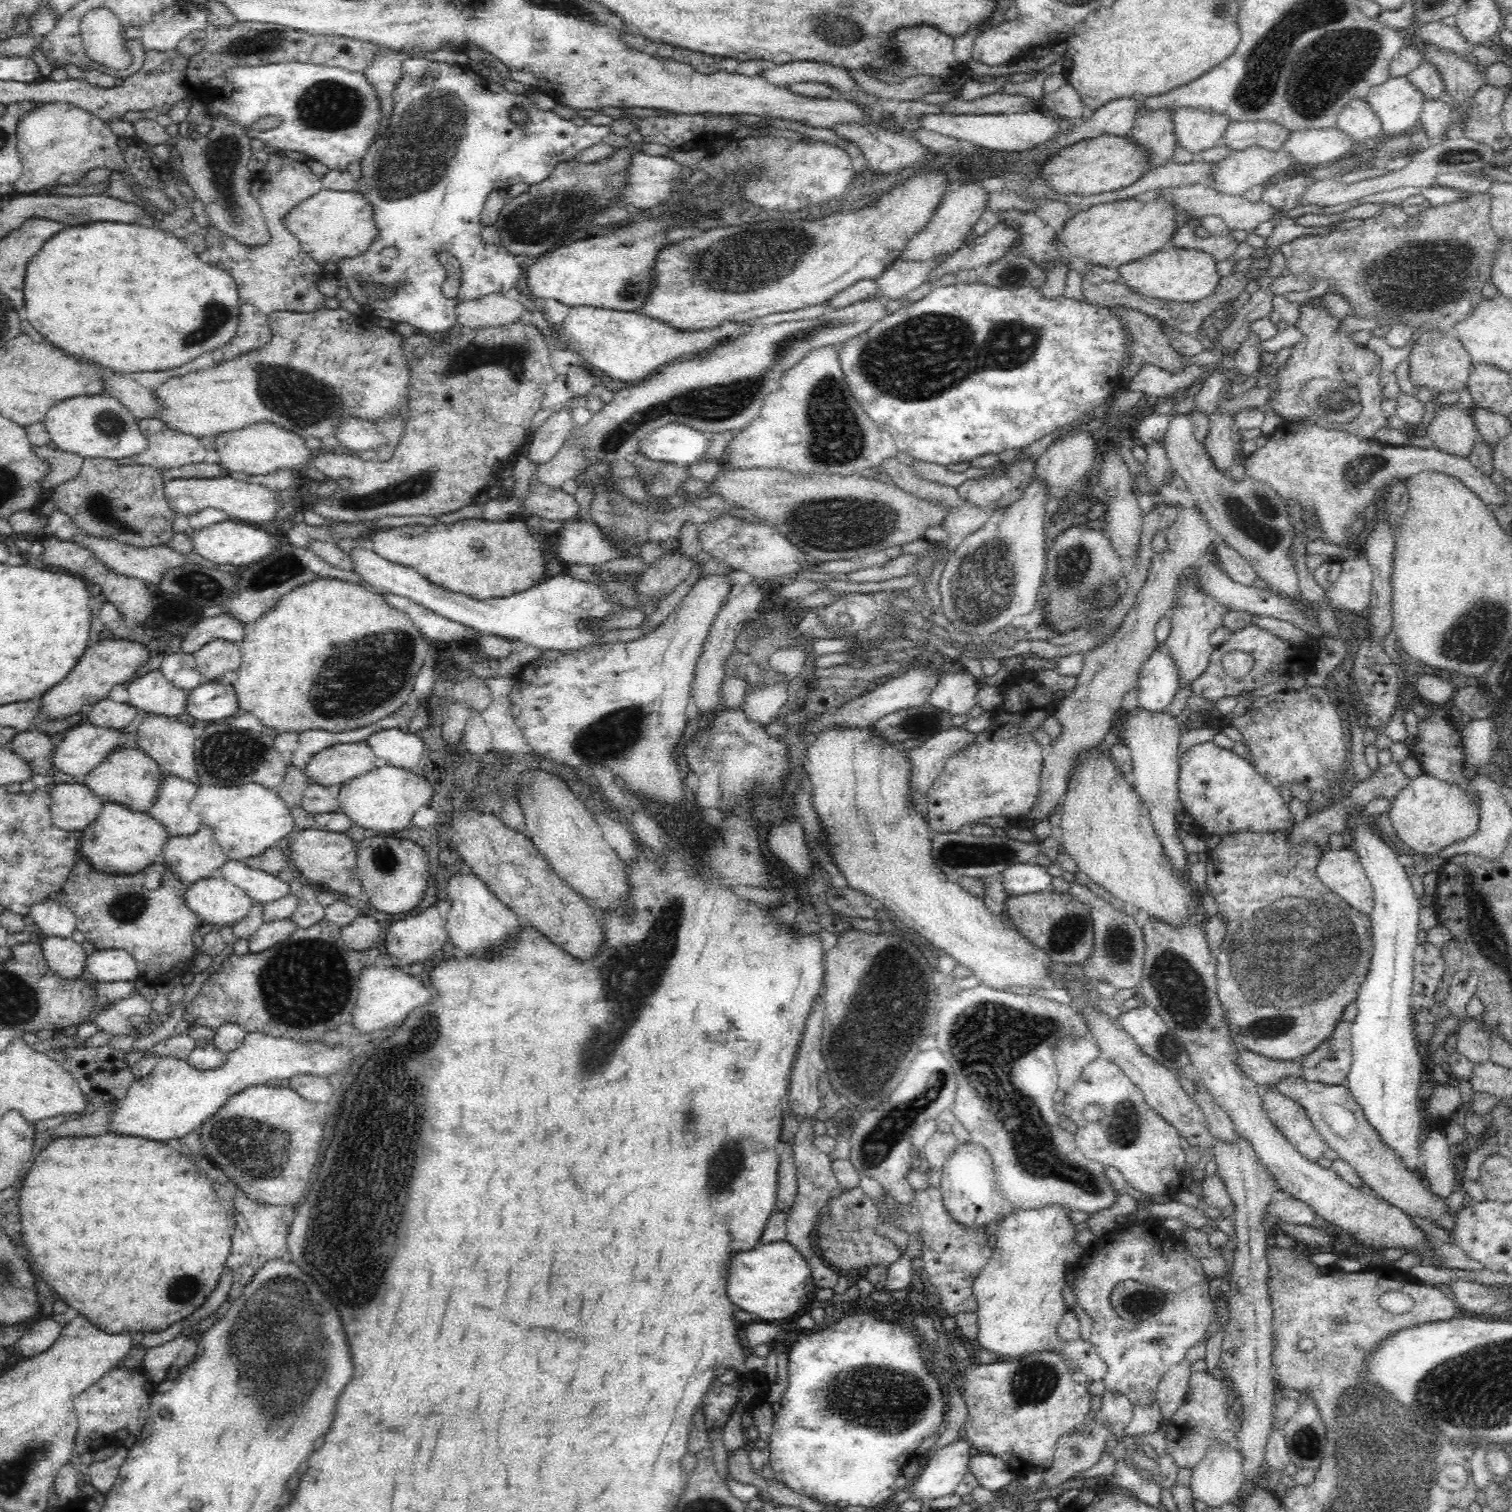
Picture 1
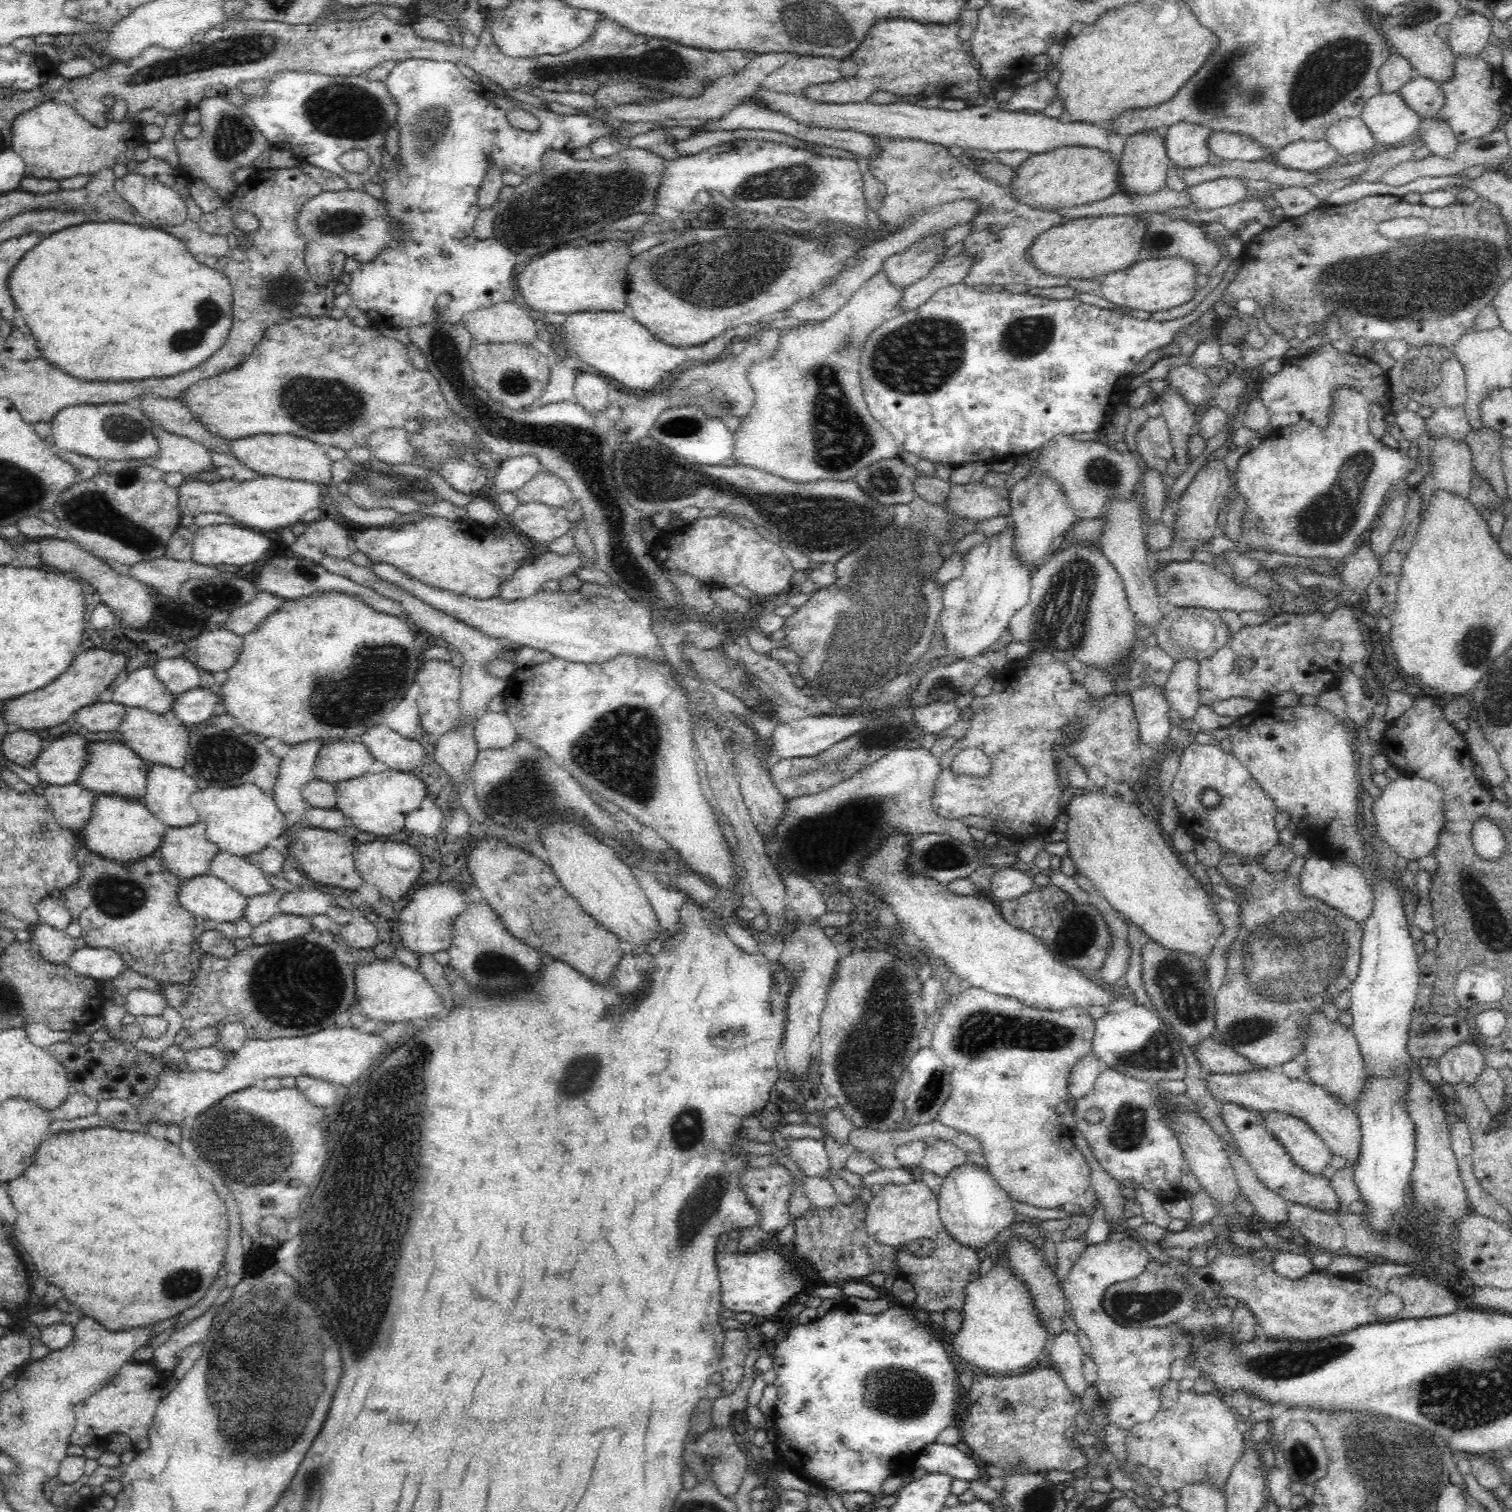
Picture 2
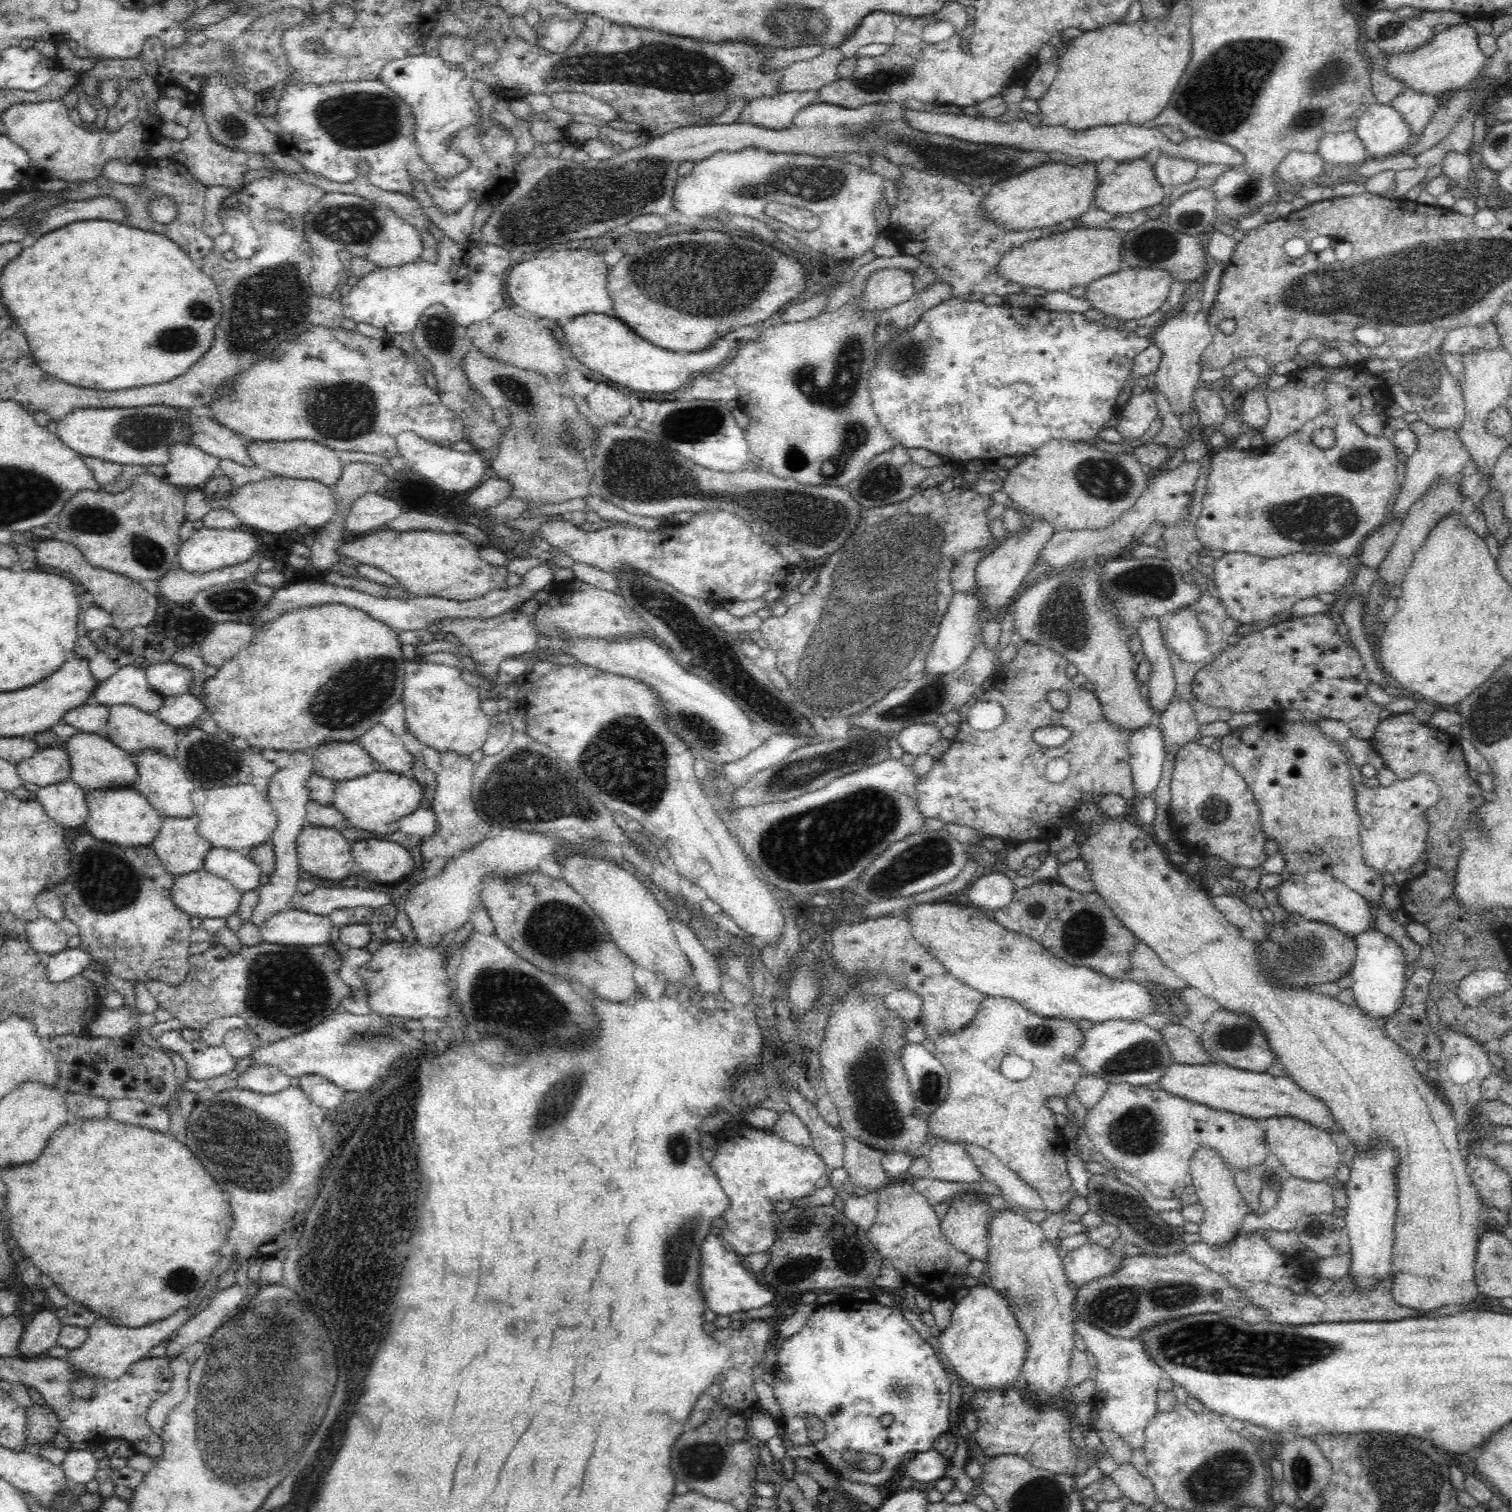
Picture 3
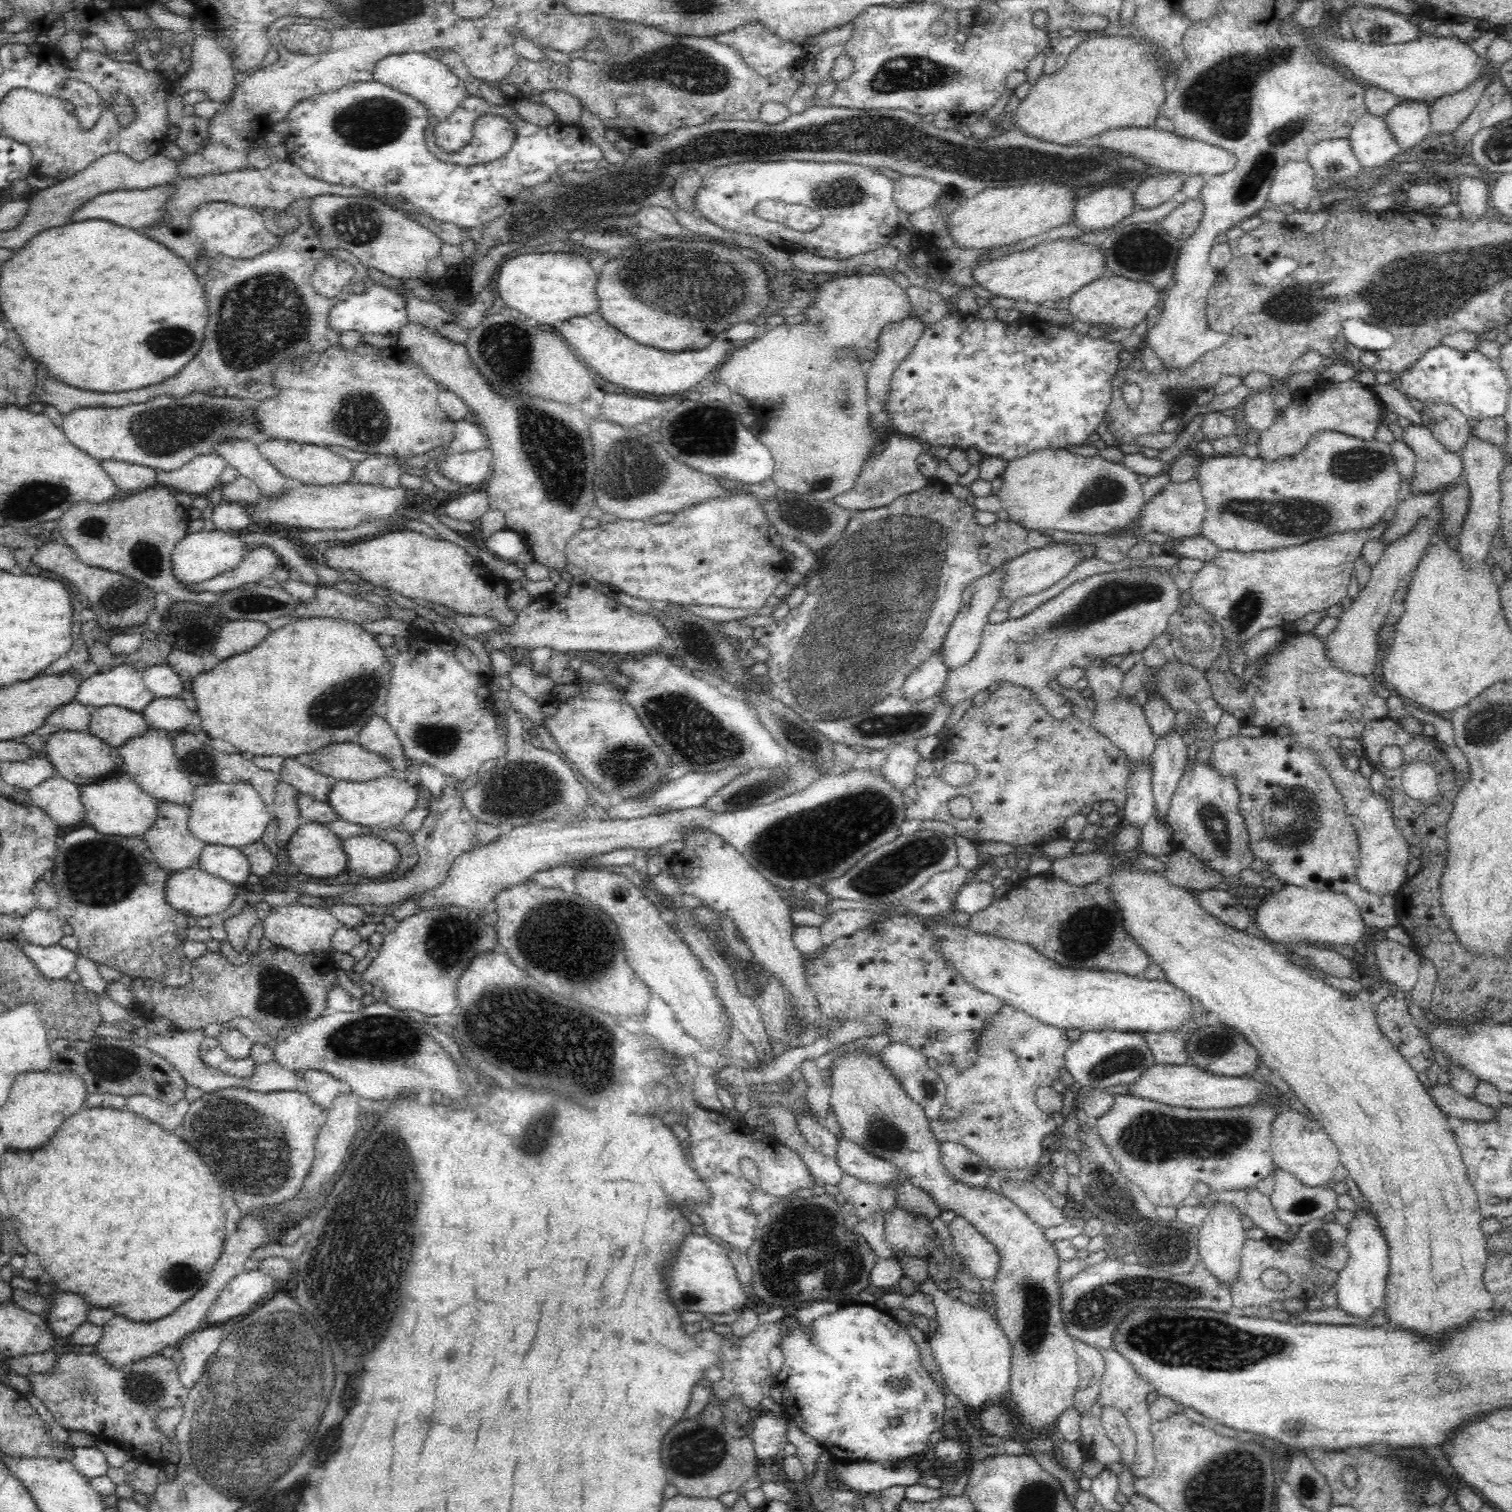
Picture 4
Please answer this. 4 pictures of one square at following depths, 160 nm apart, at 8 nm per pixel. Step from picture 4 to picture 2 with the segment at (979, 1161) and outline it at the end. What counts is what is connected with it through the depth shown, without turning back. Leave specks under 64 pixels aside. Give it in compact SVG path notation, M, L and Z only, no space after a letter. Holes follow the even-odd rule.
M937 1140L925 1149L920 1166L924 1172L928 1171L944 1179L957 1166L968 1163L966 1156L966 1153L953 1142Z

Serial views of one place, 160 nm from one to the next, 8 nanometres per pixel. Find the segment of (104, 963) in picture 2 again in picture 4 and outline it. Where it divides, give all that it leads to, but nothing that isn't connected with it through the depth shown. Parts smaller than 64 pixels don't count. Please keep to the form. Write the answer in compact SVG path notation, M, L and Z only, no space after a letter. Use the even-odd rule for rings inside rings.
M26 942L19 950L32 961L38 970L49 980L60 980L68 972L74 971L77 953L62 946L40 946L33 942Z

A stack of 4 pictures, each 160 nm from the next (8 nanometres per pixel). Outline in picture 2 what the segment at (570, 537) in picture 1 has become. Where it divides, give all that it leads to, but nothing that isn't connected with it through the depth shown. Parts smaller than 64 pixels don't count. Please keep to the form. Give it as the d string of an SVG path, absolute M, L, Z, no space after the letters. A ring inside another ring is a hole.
M576 548L566 557L546 551L543 555L536 556L532 562L520 566L492 597L506 599L506 601L530 598L540 592L541 587L548 580L559 581L572 575L575 570L584 567L586 561L586 558L580 558Z

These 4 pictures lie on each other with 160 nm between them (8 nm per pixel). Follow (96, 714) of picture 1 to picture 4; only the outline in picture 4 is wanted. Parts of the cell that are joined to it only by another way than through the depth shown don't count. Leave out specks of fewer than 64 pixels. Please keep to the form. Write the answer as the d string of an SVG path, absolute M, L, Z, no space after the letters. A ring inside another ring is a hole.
M73 701L70 704L58 706L50 715L44 718L44 724L71 731L85 732L90 722L91 708Z

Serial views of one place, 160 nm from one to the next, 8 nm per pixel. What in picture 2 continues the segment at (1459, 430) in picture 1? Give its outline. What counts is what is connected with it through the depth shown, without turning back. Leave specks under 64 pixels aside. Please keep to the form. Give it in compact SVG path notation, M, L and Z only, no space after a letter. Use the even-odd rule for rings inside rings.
M1446 437L1432 442L1432 467L1431 471L1417 484L1416 489L1420 493L1420 520L1427 511L1430 499L1437 490L1450 491L1464 498L1468 498L1472 485L1472 453L1468 449L1468 443L1456 443Z

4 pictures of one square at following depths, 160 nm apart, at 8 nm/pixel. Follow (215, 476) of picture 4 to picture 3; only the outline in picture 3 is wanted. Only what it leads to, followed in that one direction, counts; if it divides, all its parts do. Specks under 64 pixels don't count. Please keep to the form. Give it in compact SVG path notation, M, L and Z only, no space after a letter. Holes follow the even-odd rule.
M174 443L169 450L170 460L162 468L150 465L162 479L184 490L206 486L218 468L219 458L190 443Z

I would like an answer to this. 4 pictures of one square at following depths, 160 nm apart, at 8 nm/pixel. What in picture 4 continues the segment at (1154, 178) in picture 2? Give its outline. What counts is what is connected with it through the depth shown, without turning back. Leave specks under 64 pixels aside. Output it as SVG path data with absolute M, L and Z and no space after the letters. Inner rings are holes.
M1122 185L1098 187L1094 192L1079 194L1074 202L1073 218L1067 223L1072 224L1083 231L1098 231L1114 227L1129 214L1134 212L1134 197L1132 190Z

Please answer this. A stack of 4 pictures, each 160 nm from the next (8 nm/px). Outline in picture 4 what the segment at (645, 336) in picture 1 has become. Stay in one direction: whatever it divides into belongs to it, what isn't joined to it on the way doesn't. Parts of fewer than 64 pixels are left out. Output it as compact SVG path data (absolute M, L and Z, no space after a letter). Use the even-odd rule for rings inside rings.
M598 312L584 316L572 317L561 322L555 328L559 336L574 348L580 360L586 366L592 366L598 370L602 378L606 378L612 384L618 384L622 388L630 388L636 392L654 392L654 394L672 394L672 392L684 392L690 388L698 388L696 384L704 378L712 377L716 369L725 362L728 355L728 341L717 338L710 341L706 348L700 350L670 351L656 350L652 346L646 346L630 340L616 327L604 320Z

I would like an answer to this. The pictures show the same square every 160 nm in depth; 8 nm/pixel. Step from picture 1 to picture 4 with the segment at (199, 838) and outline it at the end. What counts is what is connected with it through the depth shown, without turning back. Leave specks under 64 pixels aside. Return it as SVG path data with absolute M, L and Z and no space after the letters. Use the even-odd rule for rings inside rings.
M157 800L157 805L158 818L142 837L150 851L154 853L158 864L169 873L198 866L201 851L205 848L206 843L198 840L187 827L190 807L169 800Z

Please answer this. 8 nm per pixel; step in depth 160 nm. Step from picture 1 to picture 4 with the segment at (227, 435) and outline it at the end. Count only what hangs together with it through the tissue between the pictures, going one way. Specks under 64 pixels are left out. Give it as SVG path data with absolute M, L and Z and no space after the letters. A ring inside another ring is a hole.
M285 438L262 439L257 442L260 454L271 462L284 476L299 480L302 485L342 484L351 481L356 463L334 453L328 446L316 446L312 443L294 442Z

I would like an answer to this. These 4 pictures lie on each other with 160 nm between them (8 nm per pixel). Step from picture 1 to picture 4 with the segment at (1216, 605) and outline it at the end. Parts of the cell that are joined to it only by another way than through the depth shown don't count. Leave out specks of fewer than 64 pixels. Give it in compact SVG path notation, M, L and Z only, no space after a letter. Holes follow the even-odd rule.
M1177 729L1157 740L1151 756L1152 796L1154 813L1160 823L1166 824L1171 798L1185 771L1188 753Z

